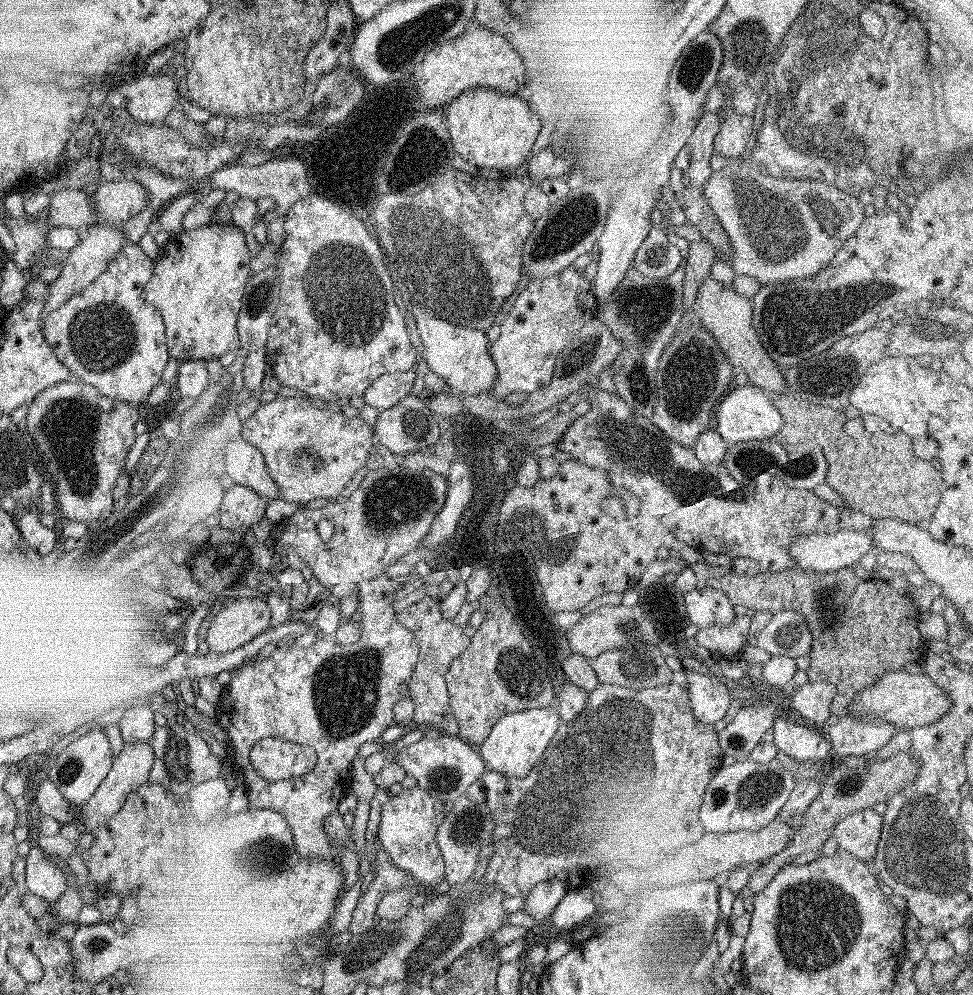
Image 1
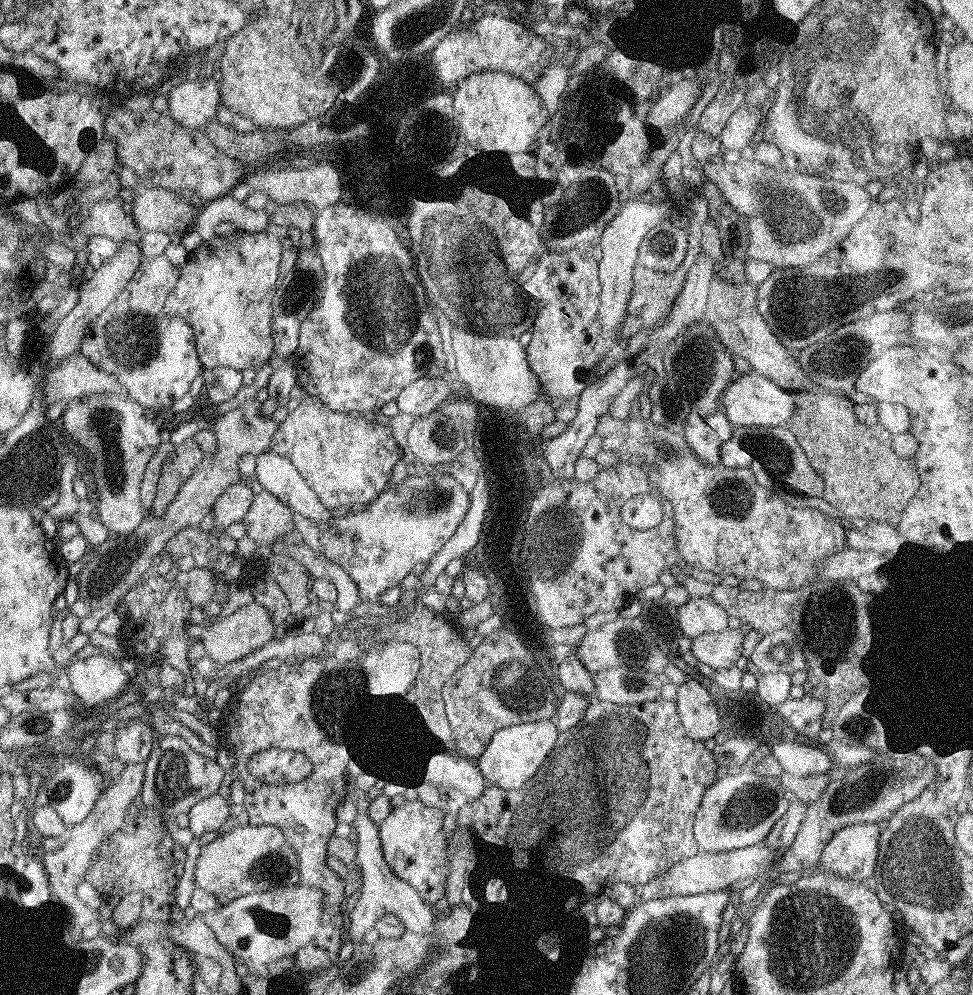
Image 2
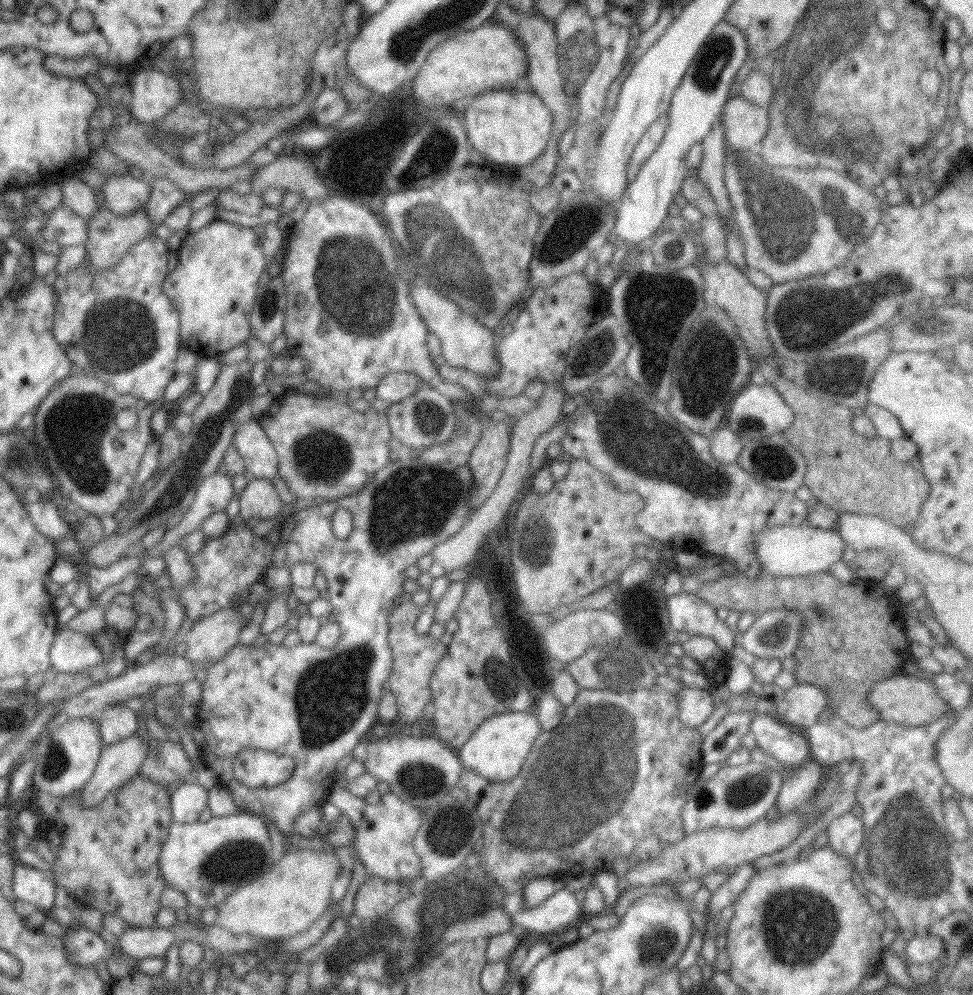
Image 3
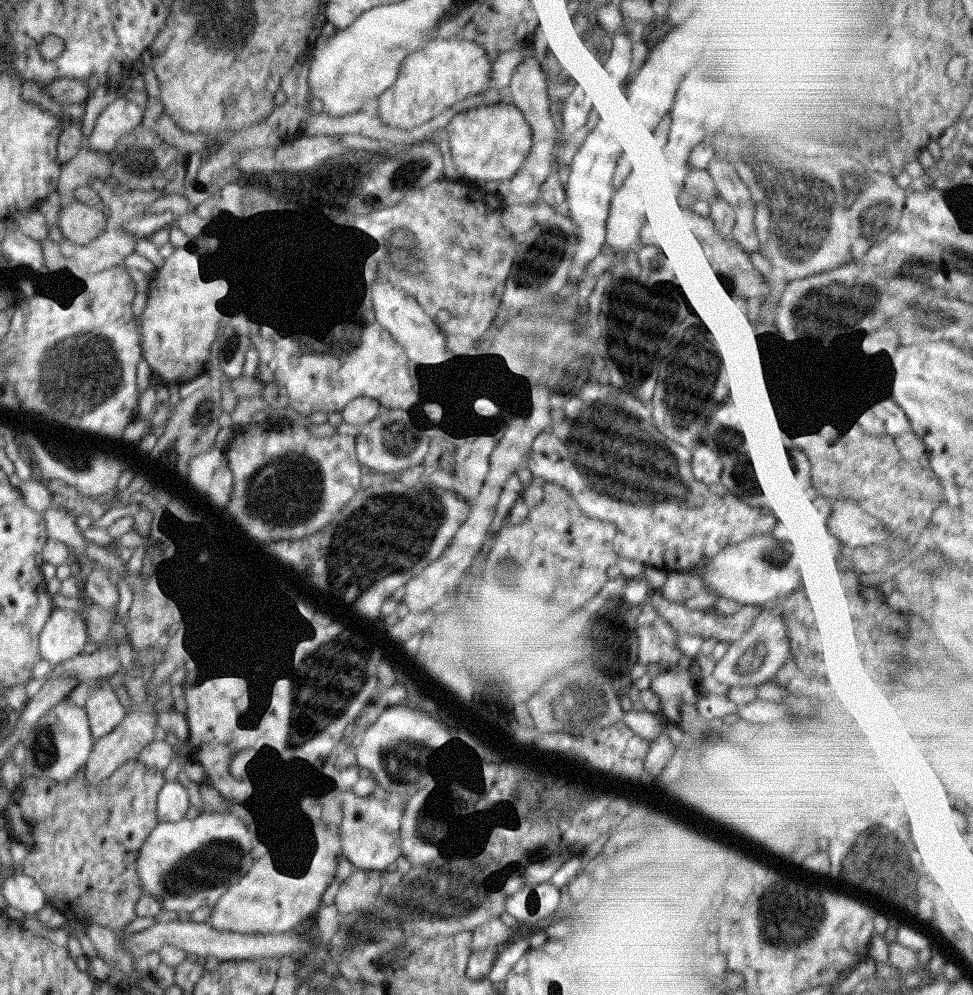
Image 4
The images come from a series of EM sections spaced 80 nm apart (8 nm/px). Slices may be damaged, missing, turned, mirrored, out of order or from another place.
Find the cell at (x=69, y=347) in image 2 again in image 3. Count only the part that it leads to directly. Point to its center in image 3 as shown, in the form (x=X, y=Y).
(x=111, y=237)

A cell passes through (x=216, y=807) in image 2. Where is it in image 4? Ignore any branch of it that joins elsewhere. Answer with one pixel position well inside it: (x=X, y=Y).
(x=173, y=803)

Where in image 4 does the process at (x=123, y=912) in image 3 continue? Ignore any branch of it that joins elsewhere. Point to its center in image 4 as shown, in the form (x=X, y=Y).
(x=84, y=842)

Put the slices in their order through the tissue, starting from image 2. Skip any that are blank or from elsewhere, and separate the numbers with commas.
2, 1, 3, 4

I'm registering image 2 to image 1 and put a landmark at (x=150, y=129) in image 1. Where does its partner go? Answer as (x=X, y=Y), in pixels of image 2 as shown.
(x=178, y=135)

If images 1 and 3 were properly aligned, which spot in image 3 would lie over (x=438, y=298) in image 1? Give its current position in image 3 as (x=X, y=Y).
(x=455, y=294)

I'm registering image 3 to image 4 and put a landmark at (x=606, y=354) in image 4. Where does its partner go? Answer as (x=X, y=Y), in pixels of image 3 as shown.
(x=622, y=339)

